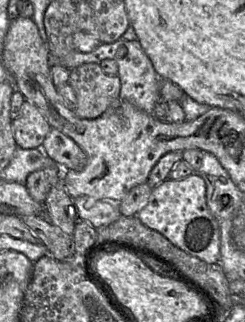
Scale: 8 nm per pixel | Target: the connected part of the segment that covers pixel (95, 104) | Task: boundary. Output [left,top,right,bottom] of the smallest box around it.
[68,63,120,119]

